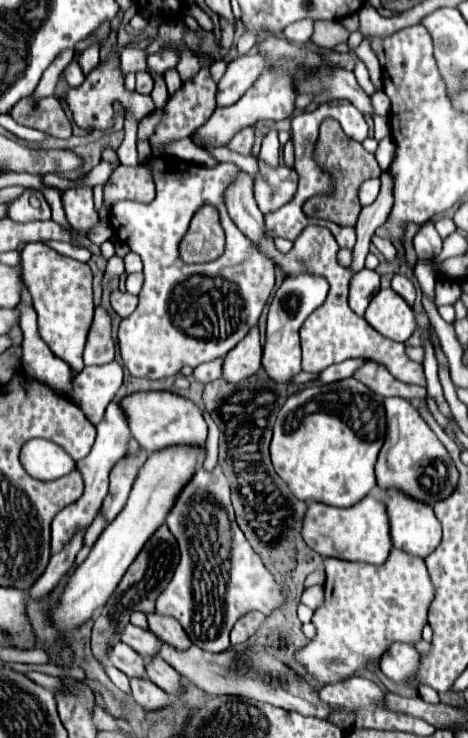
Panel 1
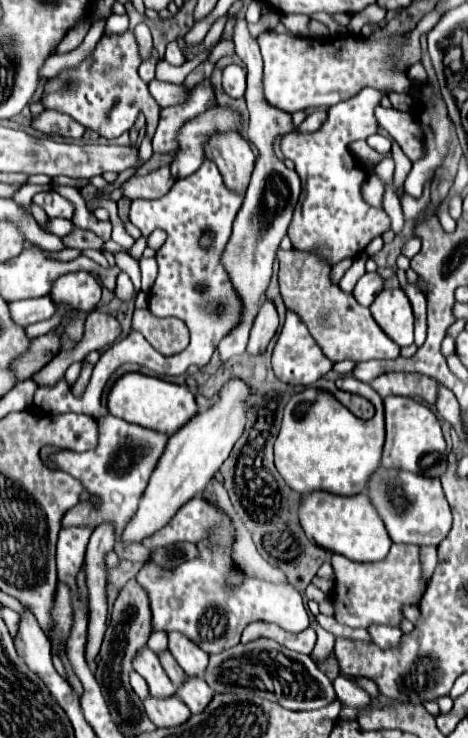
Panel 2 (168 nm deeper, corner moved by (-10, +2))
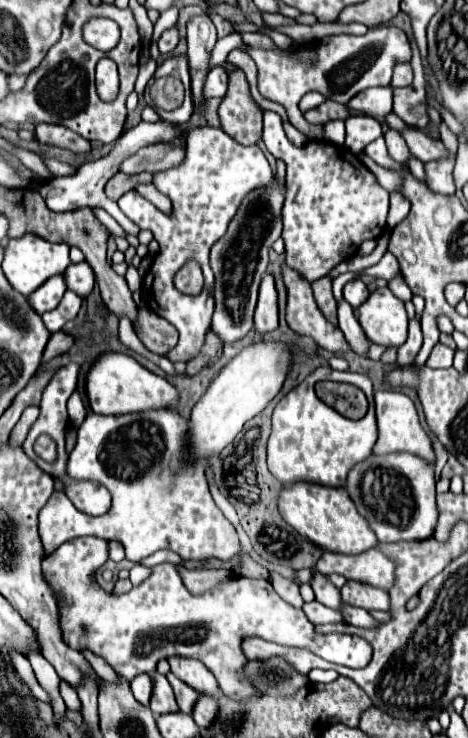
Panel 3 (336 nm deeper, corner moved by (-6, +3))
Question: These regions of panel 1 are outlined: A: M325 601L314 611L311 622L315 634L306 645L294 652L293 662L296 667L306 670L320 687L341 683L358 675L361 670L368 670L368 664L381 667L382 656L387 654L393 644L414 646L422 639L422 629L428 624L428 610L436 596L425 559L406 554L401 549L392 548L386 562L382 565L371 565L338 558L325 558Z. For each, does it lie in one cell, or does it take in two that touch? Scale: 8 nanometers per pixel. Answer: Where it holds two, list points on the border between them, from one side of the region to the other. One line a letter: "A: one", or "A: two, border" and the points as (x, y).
A: one

